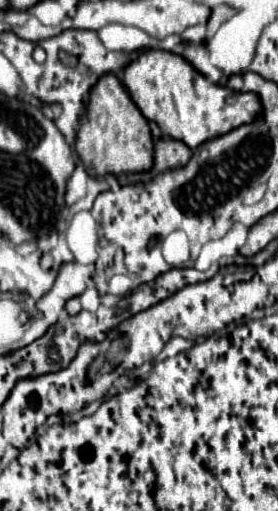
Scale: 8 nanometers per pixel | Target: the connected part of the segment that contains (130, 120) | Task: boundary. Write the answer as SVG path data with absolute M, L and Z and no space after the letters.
M104 75L92 89L88 111L80 121L76 153L84 167L94 169L96 177L116 173L144 173L154 165L154 141L148 121L130 99L126 87L116 75Z

